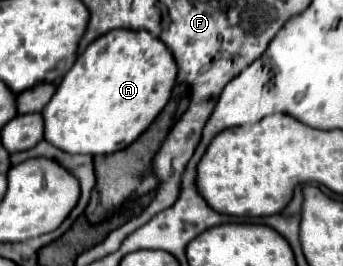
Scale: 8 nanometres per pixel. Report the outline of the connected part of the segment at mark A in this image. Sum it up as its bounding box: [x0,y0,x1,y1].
[42,30,176,154]

